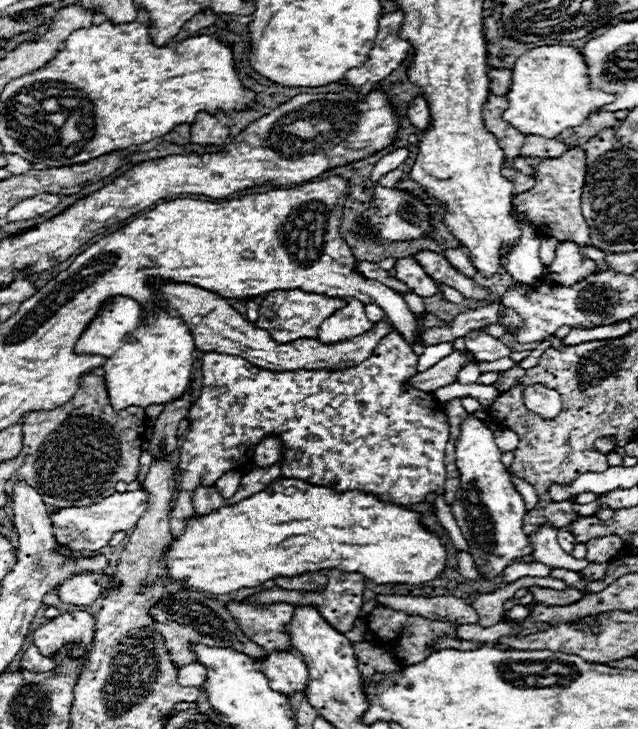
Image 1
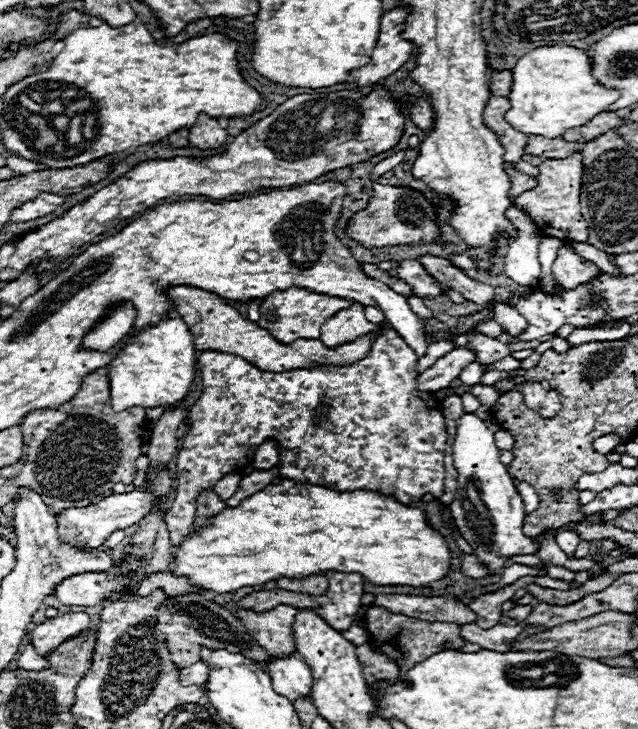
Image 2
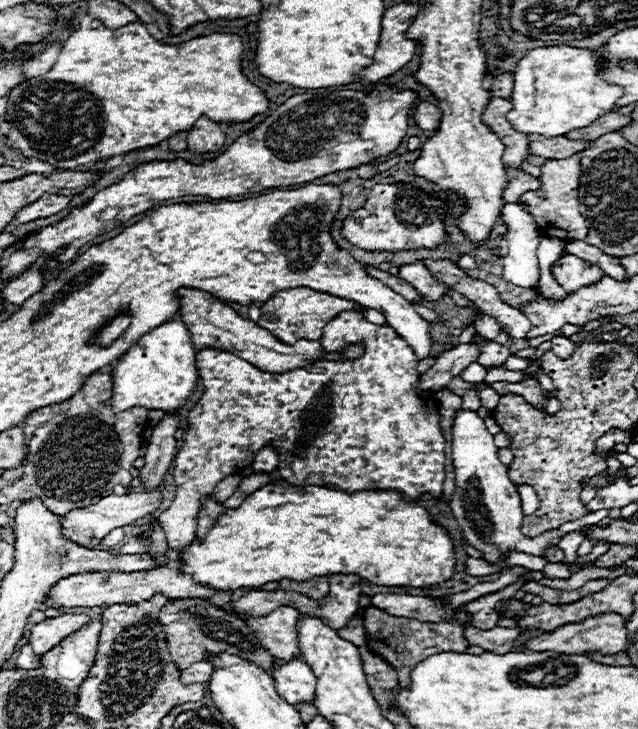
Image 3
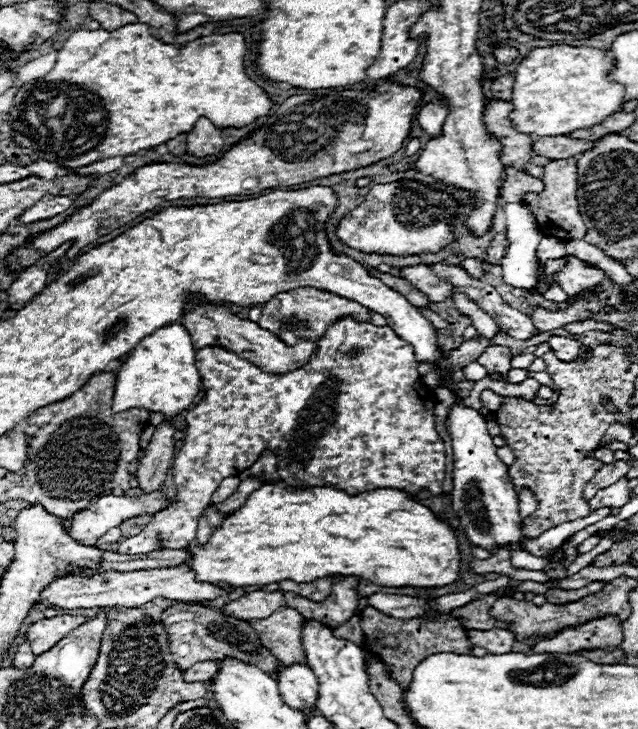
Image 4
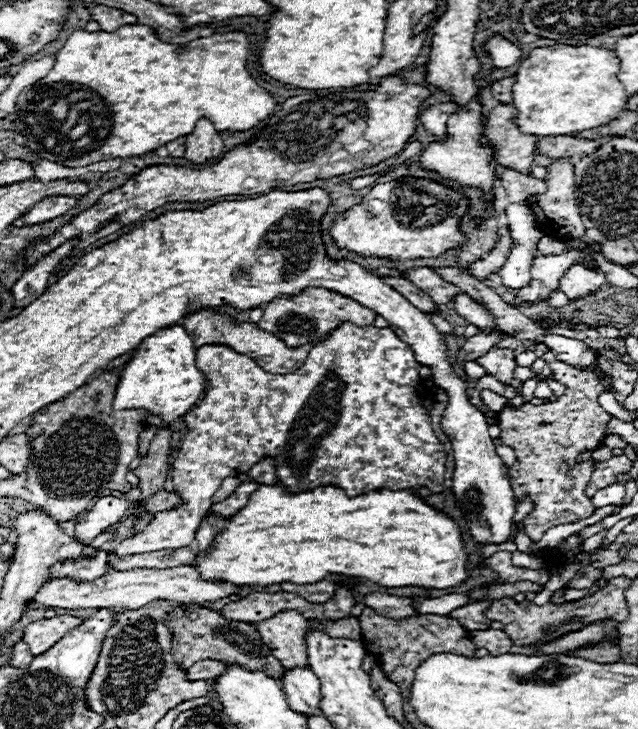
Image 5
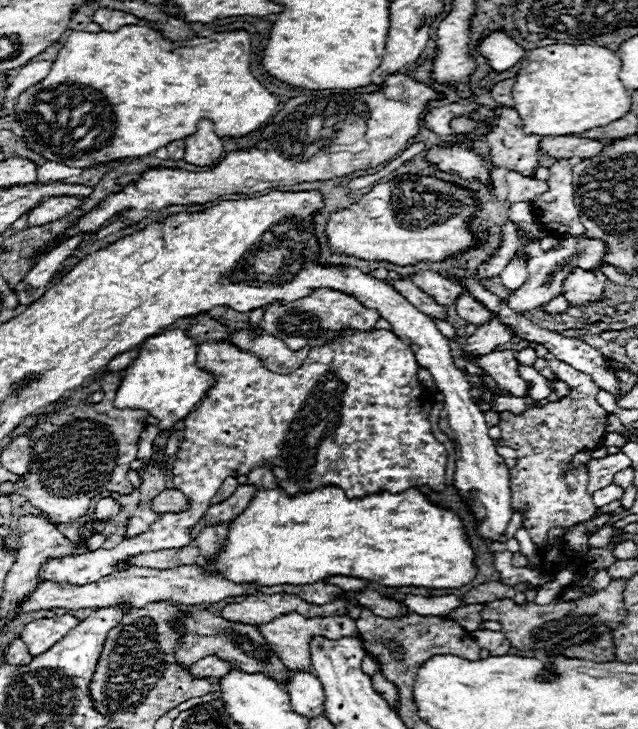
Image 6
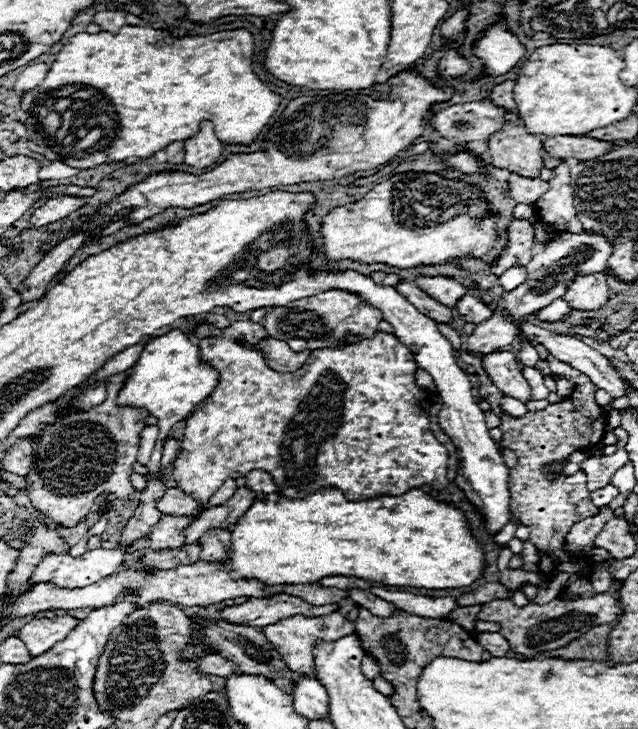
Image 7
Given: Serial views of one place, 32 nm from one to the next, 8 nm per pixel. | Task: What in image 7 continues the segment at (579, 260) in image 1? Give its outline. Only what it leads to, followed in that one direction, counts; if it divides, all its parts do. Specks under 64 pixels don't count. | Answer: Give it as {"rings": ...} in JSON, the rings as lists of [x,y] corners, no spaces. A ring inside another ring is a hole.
{"rings":[[[606,274],[576,276],[568,294],[564,294],[564,300],[572,310],[600,310],[608,302]]]}

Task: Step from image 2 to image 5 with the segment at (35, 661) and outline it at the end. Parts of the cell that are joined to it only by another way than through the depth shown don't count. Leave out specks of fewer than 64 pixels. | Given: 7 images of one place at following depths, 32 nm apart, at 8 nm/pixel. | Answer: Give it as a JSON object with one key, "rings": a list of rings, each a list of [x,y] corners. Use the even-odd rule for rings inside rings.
{"rings":[[[16,642],[14,646],[12,646],[12,652],[10,652],[10,666],[16,666],[16,668],[20,668],[20,666],[28,666],[30,662],[32,662],[32,654],[30,654],[30,650],[28,650],[28,646],[26,646],[26,642]]]}

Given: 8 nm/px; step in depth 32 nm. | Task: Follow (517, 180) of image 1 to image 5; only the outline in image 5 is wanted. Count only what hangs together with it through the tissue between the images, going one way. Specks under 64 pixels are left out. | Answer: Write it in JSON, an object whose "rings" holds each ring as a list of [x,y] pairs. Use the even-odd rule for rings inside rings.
{"rings":[[[506,170],[504,186],[506,186],[508,202],[526,202],[530,196],[546,192],[544,180],[538,180],[534,176],[524,176],[514,170]]]}

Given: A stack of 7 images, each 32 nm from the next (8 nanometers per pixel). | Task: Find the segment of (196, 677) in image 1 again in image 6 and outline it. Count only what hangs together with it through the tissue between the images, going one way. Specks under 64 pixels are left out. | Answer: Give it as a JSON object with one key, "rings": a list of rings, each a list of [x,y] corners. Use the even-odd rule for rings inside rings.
{"rings":[[[206,656],[202,660],[198,660],[194,666],[192,666],[192,674],[194,676],[200,676],[200,678],[210,678],[210,676],[226,676],[230,670],[234,668],[232,662],[224,662],[216,656]]]}

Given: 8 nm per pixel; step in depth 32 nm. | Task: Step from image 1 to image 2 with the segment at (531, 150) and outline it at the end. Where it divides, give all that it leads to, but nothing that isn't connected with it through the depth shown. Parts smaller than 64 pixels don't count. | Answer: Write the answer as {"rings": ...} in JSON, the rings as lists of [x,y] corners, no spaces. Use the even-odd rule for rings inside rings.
{"rings":[[[528,136],[526,146],[526,154],[542,158],[566,158],[578,150],[582,150],[580,142],[566,142],[564,138],[542,138],[542,136]]]}

